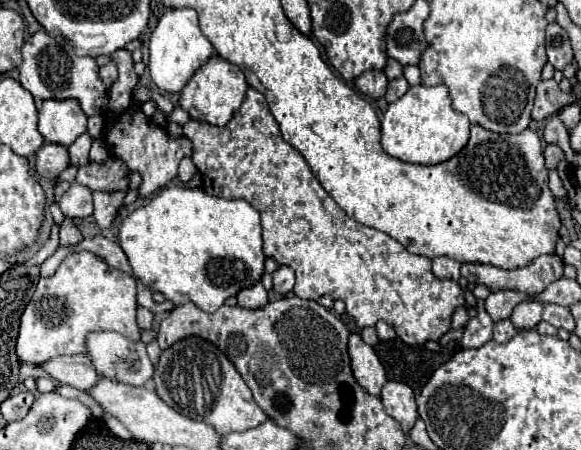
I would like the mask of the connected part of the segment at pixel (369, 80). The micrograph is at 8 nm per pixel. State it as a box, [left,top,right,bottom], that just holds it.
[354,71,388,99]

